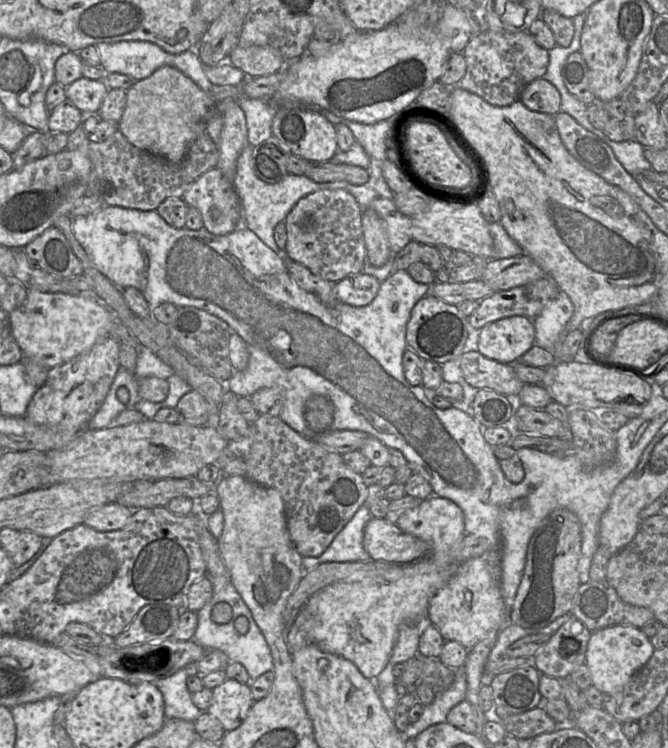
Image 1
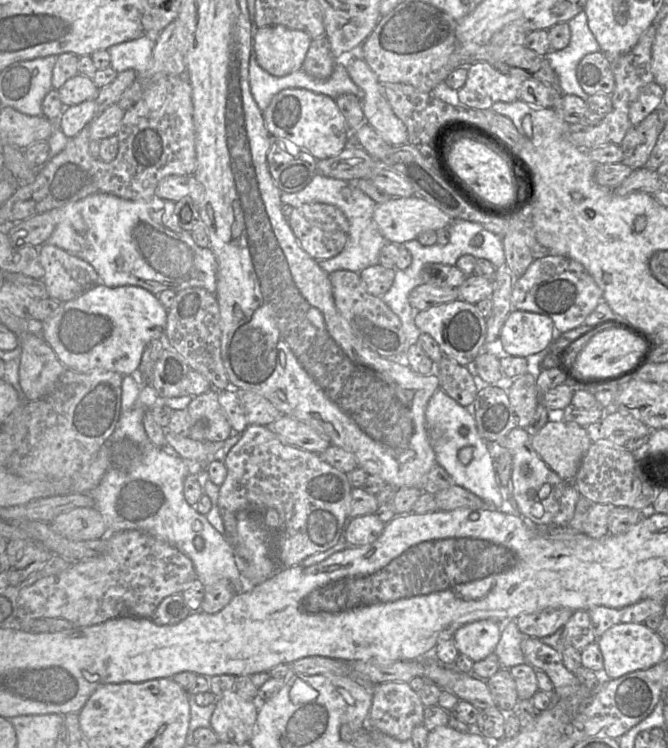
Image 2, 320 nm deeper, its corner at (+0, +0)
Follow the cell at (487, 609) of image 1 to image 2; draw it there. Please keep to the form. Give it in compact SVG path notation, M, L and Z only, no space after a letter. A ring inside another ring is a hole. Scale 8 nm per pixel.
M492 620L475 621L457 629L452 639L459 654L478 662L494 653L500 639L500 624Z

